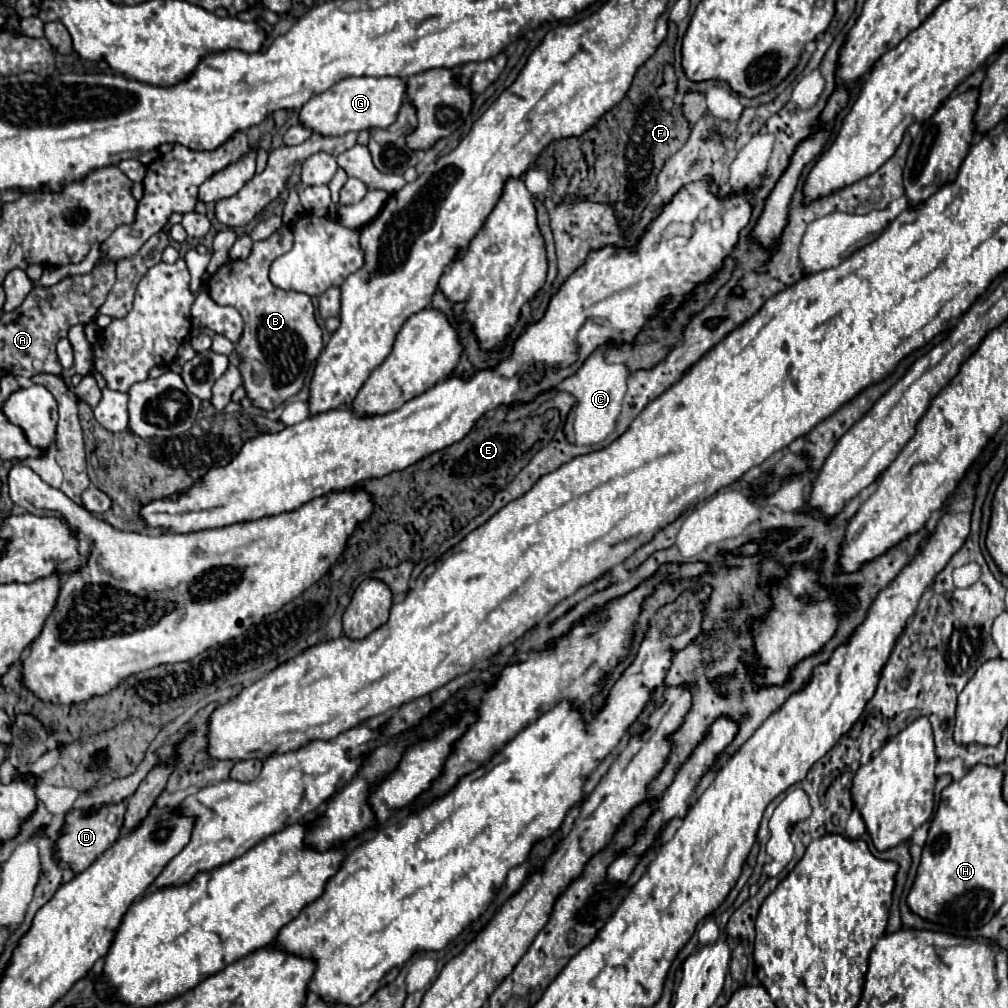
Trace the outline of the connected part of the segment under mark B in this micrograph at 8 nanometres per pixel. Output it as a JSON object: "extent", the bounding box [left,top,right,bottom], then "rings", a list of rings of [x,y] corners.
{"extent":[207,225,323,411],"rings":[[[283,225],[269,239],[253,243],[253,251],[245,261],[239,259],[225,263],[207,281],[211,299],[219,305],[235,307],[245,321],[243,335],[235,347],[241,359],[239,371],[247,397],[255,407],[265,411],[283,405],[289,397],[301,391],[305,377],[323,347],[311,297],[305,293],[283,291],[269,281],[269,267],[273,259],[281,257],[291,247],[293,233],[287,225]]]}

